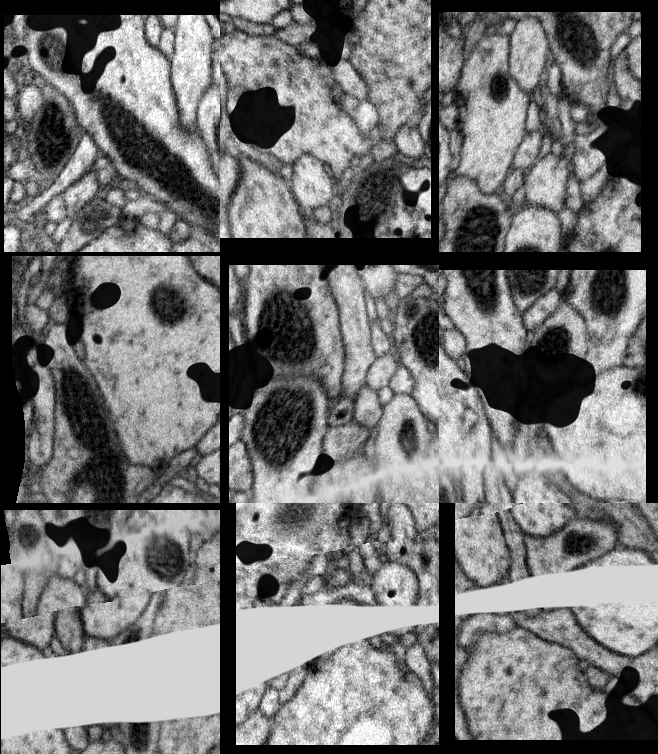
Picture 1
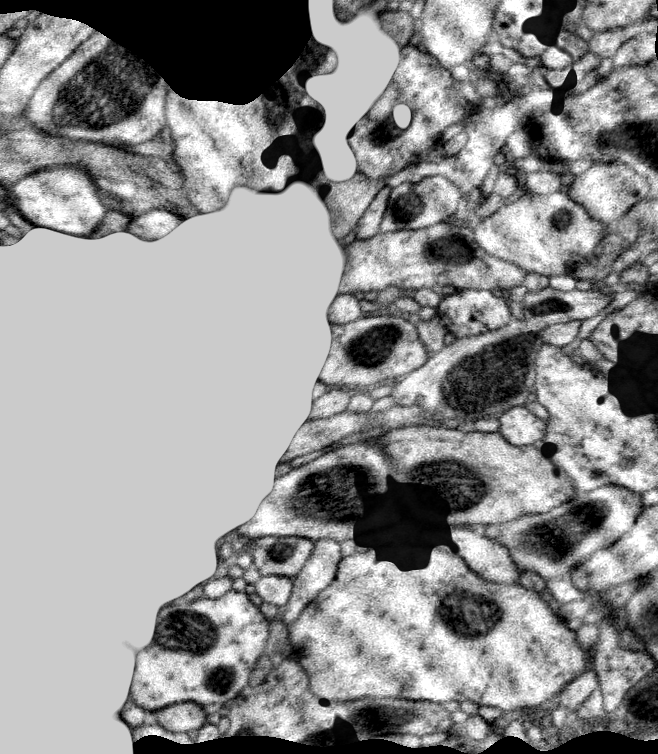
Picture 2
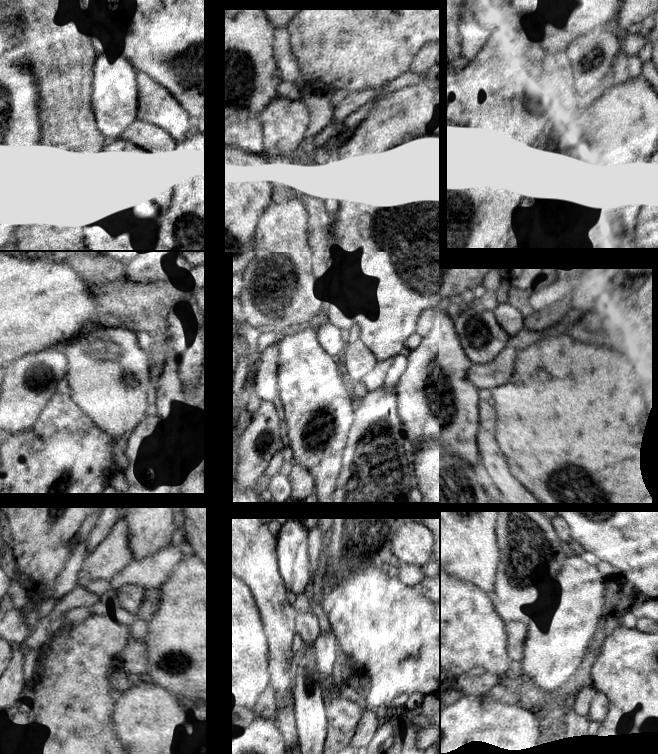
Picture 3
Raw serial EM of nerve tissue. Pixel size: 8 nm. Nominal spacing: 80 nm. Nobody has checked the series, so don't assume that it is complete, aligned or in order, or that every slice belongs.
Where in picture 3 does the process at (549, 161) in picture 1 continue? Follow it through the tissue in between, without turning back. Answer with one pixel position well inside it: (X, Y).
(112, 554)

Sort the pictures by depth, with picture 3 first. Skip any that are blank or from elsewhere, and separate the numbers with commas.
3, 2, 1

